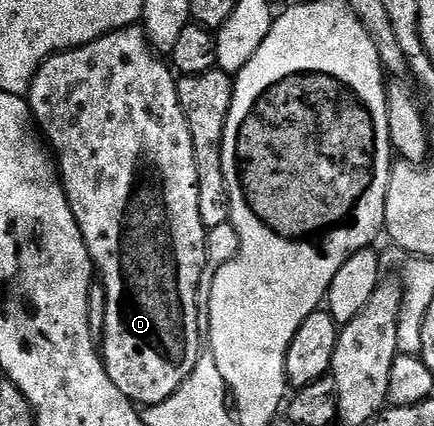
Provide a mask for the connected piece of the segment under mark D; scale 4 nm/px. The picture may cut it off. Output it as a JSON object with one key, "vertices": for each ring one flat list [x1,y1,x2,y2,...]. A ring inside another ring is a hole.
{"vertices":[[141,24,129,25,111,33,105,33,92,43,49,57,30,80,28,100,37,128,56,158,62,185,66,188,66,198,72,207,72,215,76,215,76,223,84,235,84,243,94,261,100,284,106,288,106,322,104,323,104,335,100,339,100,352,102,361,106,365,106,374,110,376,112,383,116,383,116,387,120,387,124,396,134,402,135,406,158,405,161,401,168,400,186,382,188,375,192,375,200,356,198,344,201,341,203,344,204,341,204,331,197,325,197,289,200,275,206,270,208,230,200,219,196,155,192,151,192,135,188,131,188,119,180,103,178,81,171,66,151,47,145,28]]}

